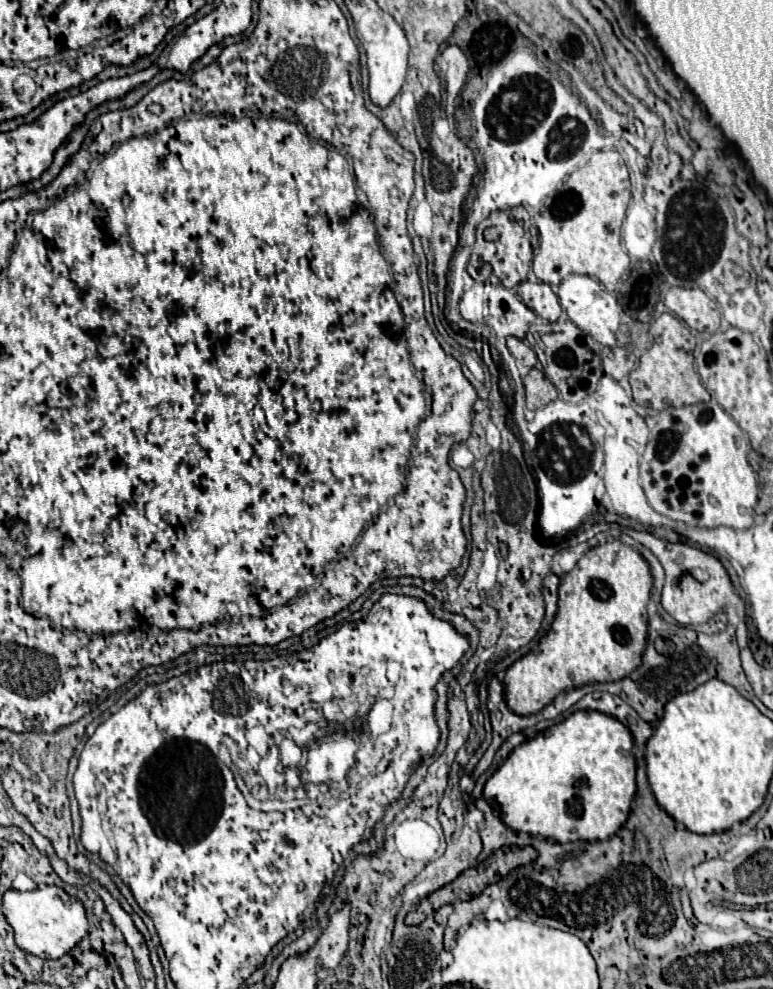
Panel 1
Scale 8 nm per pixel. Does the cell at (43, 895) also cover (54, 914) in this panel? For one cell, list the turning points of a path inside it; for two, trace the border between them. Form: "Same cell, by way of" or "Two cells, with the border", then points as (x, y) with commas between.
Same cell, by way of (49, 905)

